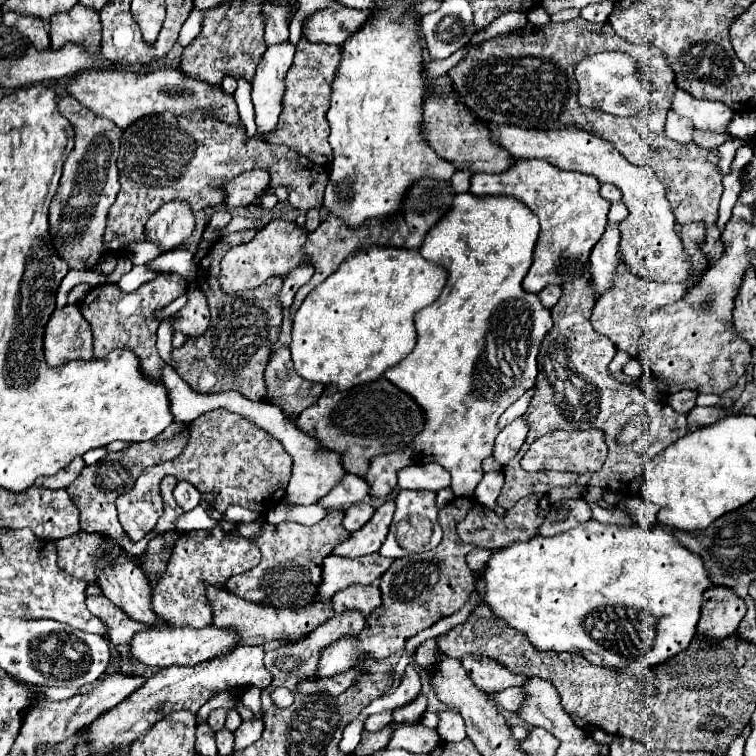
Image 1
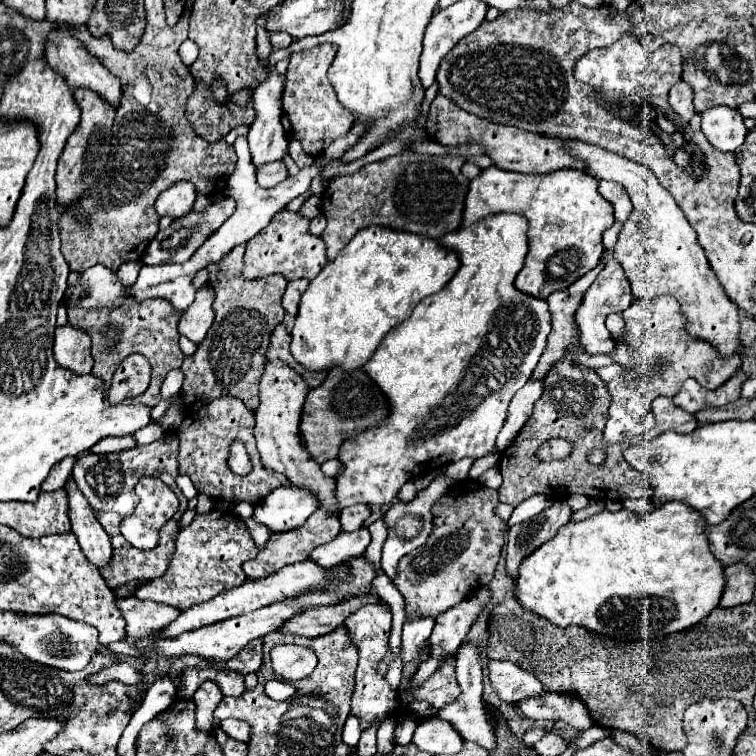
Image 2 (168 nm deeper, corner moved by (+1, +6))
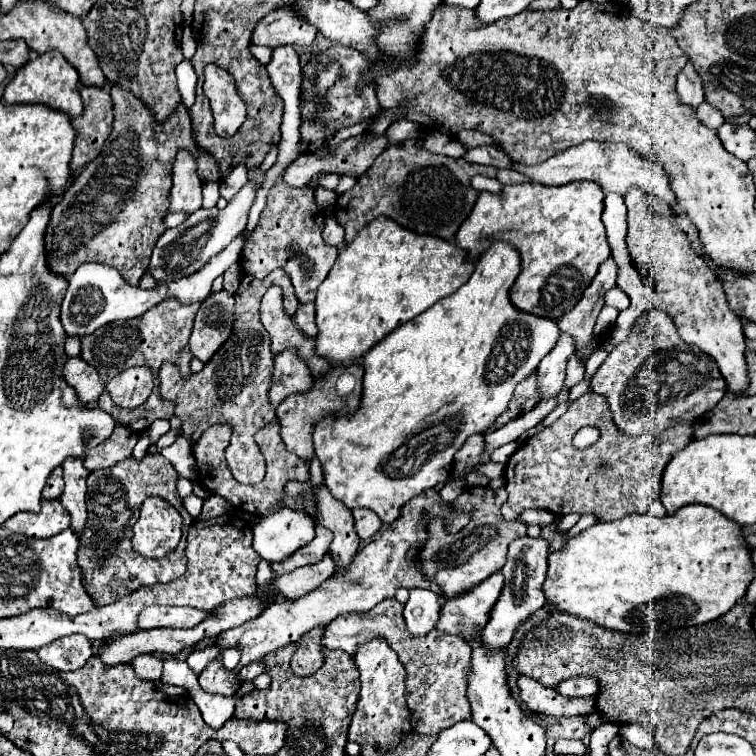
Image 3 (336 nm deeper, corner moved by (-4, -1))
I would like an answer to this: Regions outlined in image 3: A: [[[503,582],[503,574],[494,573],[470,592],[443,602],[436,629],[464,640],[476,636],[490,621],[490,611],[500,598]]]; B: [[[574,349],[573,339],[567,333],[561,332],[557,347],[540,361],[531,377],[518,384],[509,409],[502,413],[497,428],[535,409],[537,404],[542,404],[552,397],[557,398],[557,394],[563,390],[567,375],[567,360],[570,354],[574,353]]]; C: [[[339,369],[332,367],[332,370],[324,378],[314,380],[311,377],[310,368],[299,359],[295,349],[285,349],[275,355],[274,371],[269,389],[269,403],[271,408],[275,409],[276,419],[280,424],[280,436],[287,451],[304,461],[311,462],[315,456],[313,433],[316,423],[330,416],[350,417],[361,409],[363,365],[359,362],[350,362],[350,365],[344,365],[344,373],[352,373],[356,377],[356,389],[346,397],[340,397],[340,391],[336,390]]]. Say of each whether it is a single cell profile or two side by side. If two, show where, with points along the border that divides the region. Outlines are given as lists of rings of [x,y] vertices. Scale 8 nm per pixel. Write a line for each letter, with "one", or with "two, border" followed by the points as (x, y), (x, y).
A: one
B: two, border (535, 371), (534, 386), (538, 395), (537, 403)
C: two, border (315, 380), (310, 390), (299, 395), (288, 396), (276, 409)

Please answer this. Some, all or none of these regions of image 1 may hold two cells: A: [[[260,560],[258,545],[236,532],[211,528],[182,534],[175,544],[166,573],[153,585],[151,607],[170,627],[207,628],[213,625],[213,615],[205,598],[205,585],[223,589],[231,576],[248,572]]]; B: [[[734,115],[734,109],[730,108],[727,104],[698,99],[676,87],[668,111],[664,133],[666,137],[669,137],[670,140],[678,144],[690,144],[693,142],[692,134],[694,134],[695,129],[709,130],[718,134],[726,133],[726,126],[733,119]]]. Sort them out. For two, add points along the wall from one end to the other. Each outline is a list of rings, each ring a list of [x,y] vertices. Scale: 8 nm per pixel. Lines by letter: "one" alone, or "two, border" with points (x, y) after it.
A: one
B: two, border (670, 109), (688, 118), (695, 128)

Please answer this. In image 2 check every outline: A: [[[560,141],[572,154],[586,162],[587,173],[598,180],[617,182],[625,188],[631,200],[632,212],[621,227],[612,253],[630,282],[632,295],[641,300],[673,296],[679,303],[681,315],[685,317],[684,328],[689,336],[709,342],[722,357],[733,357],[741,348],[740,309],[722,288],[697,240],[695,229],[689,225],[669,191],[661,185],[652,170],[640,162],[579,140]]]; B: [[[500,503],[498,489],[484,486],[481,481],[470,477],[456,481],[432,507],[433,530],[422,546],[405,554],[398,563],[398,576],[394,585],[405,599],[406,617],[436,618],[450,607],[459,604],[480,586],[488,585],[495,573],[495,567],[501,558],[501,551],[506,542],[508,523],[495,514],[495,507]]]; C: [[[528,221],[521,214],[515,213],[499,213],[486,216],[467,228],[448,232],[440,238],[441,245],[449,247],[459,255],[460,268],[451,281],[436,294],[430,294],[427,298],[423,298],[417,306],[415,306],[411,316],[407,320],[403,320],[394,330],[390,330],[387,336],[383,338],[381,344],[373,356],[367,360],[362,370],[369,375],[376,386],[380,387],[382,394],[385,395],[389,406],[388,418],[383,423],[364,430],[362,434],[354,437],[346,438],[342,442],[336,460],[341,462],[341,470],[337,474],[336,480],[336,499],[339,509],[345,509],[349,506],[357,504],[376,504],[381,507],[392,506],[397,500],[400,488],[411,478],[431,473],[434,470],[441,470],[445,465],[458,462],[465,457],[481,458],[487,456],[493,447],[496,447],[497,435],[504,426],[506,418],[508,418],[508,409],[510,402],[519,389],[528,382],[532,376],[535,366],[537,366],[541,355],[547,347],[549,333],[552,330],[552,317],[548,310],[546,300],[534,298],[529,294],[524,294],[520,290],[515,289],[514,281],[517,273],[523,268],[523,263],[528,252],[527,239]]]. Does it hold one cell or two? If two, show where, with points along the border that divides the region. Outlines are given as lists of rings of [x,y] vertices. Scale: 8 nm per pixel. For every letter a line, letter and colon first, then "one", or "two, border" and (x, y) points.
A: one
B: one
C: one

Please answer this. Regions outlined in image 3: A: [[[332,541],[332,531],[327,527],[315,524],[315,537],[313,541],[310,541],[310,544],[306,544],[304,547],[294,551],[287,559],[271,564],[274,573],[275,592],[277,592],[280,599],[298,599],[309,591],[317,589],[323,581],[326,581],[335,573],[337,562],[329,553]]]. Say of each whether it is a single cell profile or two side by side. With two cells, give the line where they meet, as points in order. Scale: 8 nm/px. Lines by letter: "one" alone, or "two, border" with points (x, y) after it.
A: two, border (328, 553), (315, 563), (294, 568), (290, 572), (274, 578)

